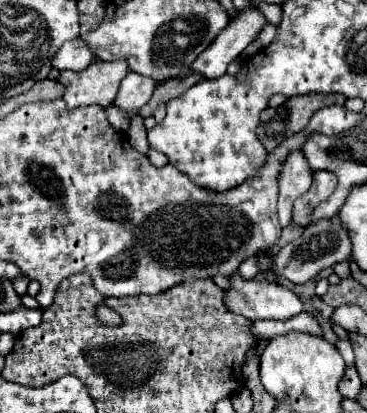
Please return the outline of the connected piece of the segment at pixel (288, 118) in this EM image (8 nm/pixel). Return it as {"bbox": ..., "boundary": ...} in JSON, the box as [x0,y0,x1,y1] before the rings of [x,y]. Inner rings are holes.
{"bbox":[256,93,346,153],"boundary":[[[330,93],[326,97],[320,97],[320,95],[290,97],[282,107],[276,107],[276,109],[268,107],[260,113],[260,127],[256,133],[260,135],[264,149],[270,153],[286,137],[304,129],[304,125],[310,121],[314,111],[318,111],[324,105],[342,105],[344,101],[346,99],[336,93]]]}

